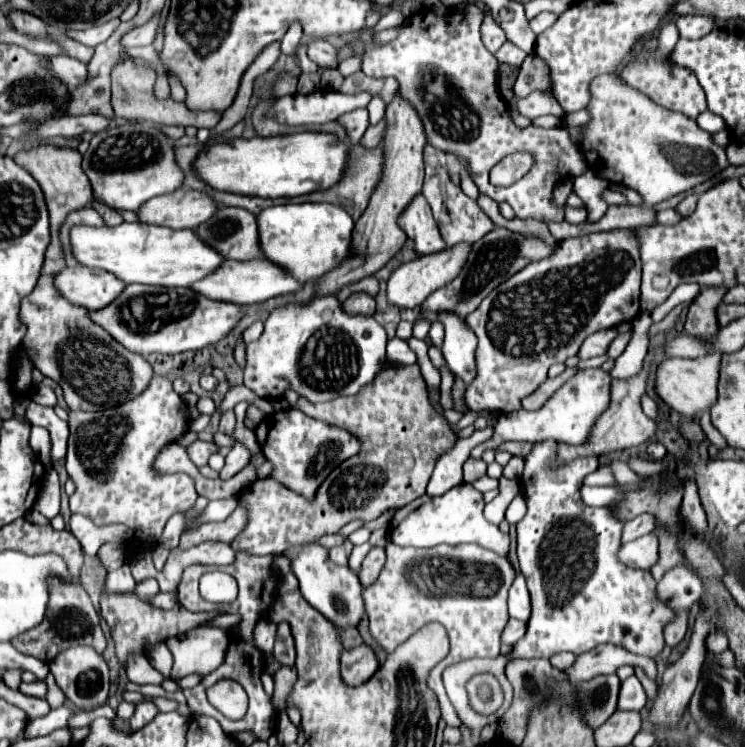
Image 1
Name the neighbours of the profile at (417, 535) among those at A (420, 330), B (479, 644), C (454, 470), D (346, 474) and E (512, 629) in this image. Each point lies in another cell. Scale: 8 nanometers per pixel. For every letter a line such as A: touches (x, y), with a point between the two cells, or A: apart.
A: apart
B: touches (450, 544)
C: touches (445, 492)
D: touches (409, 502)
E: apart

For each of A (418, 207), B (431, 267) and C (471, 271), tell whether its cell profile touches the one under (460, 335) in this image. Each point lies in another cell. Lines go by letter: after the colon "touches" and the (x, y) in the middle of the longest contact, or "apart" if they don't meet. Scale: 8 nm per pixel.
A: apart
B: apart
C: touches (449, 310)

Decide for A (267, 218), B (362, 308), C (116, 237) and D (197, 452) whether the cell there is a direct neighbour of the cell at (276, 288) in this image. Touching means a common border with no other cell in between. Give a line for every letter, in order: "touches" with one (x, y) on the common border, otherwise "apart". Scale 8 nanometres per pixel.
A: touches (283, 270)
B: apart
C: touches (207, 274)
D: apart

